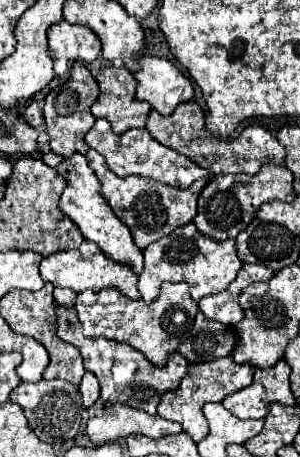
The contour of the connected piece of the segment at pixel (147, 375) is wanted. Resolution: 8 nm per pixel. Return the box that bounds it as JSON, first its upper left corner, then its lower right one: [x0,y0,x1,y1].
[57,307,187,415]

